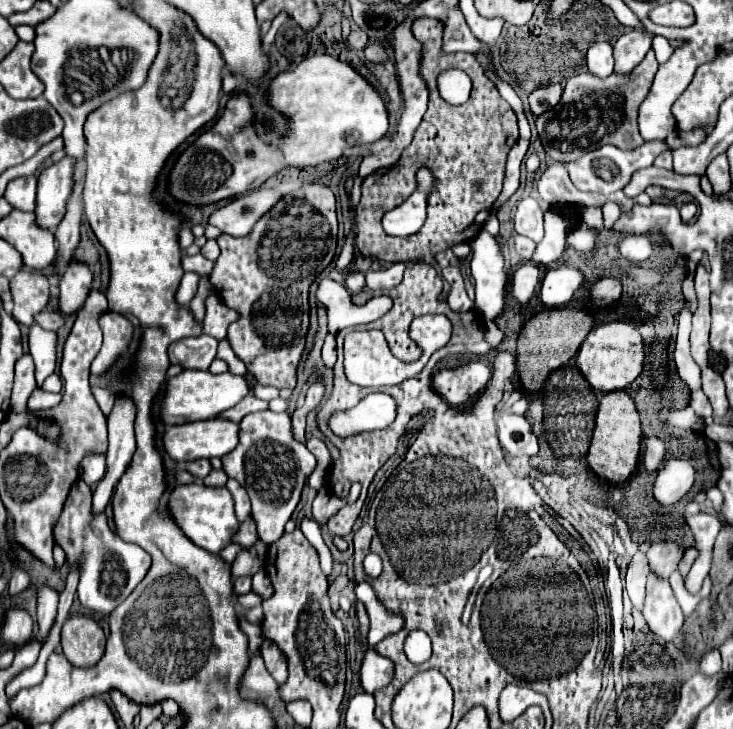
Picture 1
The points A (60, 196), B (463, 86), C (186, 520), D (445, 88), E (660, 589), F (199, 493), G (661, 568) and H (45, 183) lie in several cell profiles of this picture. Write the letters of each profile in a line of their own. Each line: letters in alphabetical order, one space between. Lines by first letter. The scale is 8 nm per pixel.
A H
B D
C F
E
G

